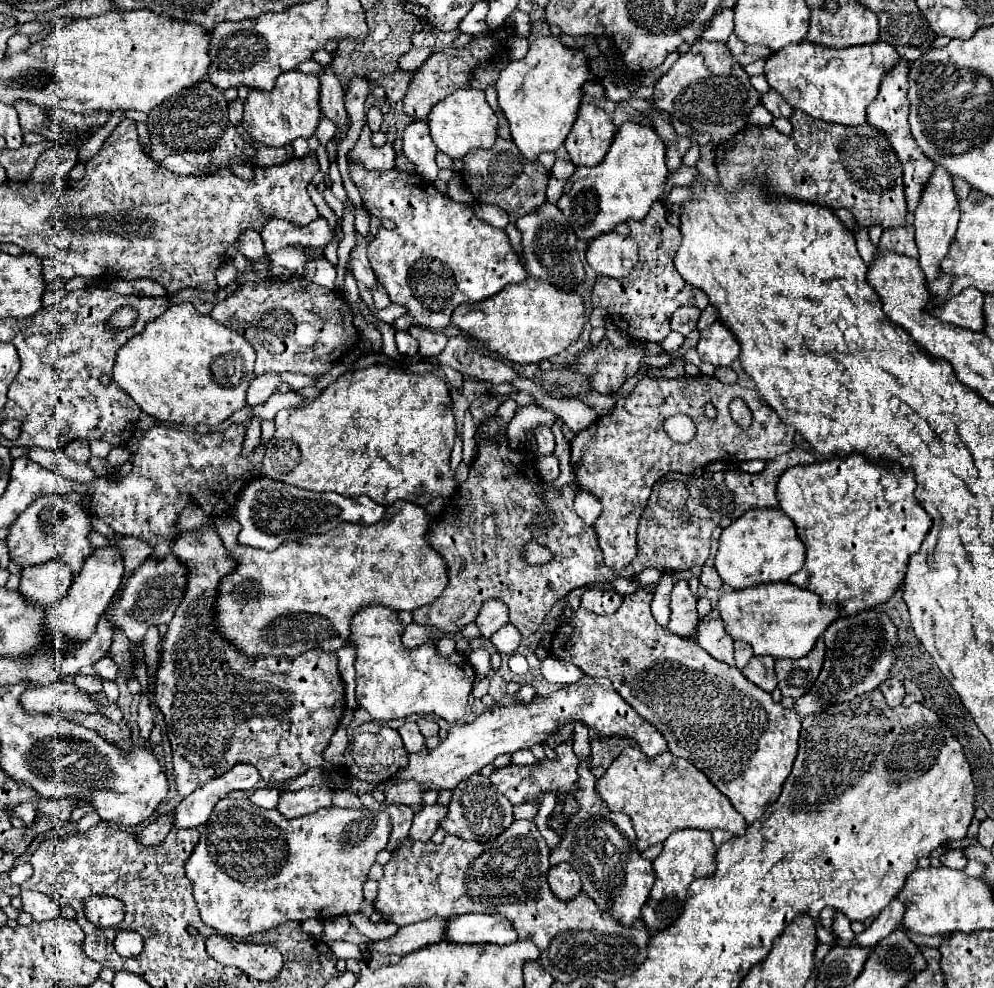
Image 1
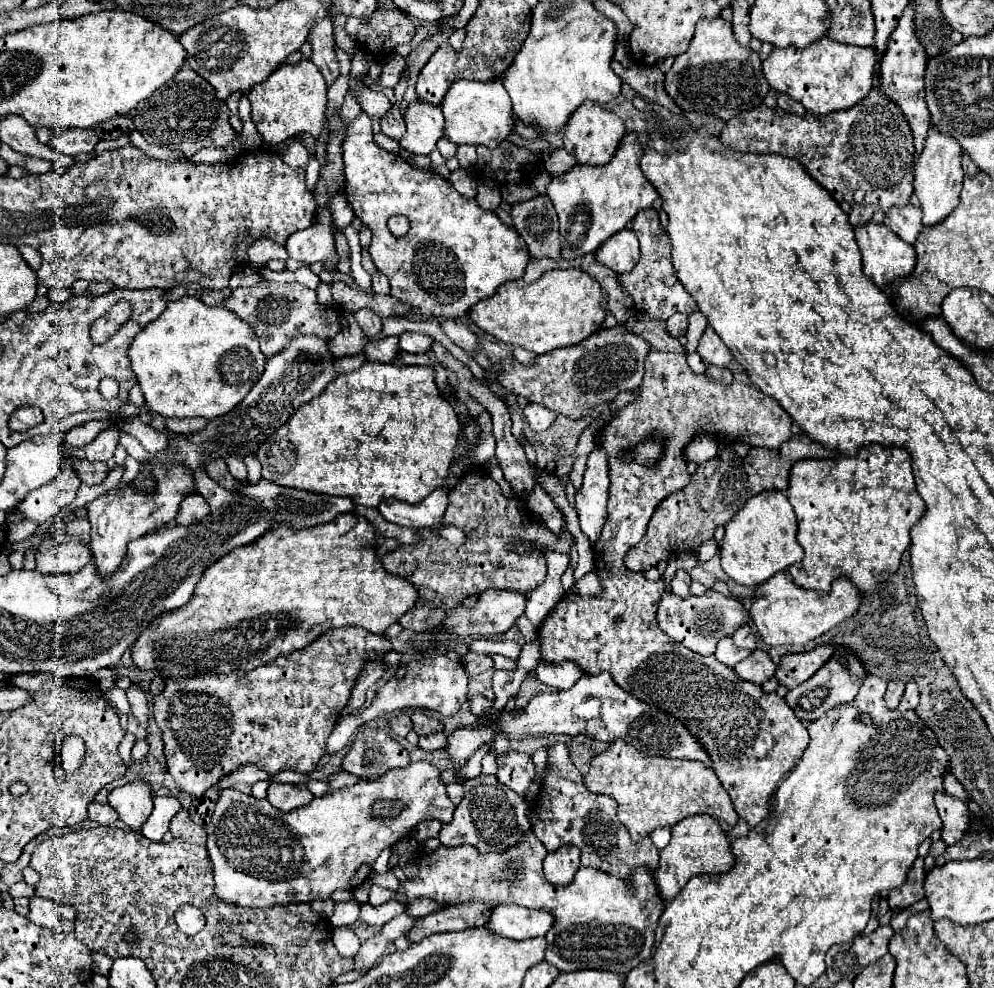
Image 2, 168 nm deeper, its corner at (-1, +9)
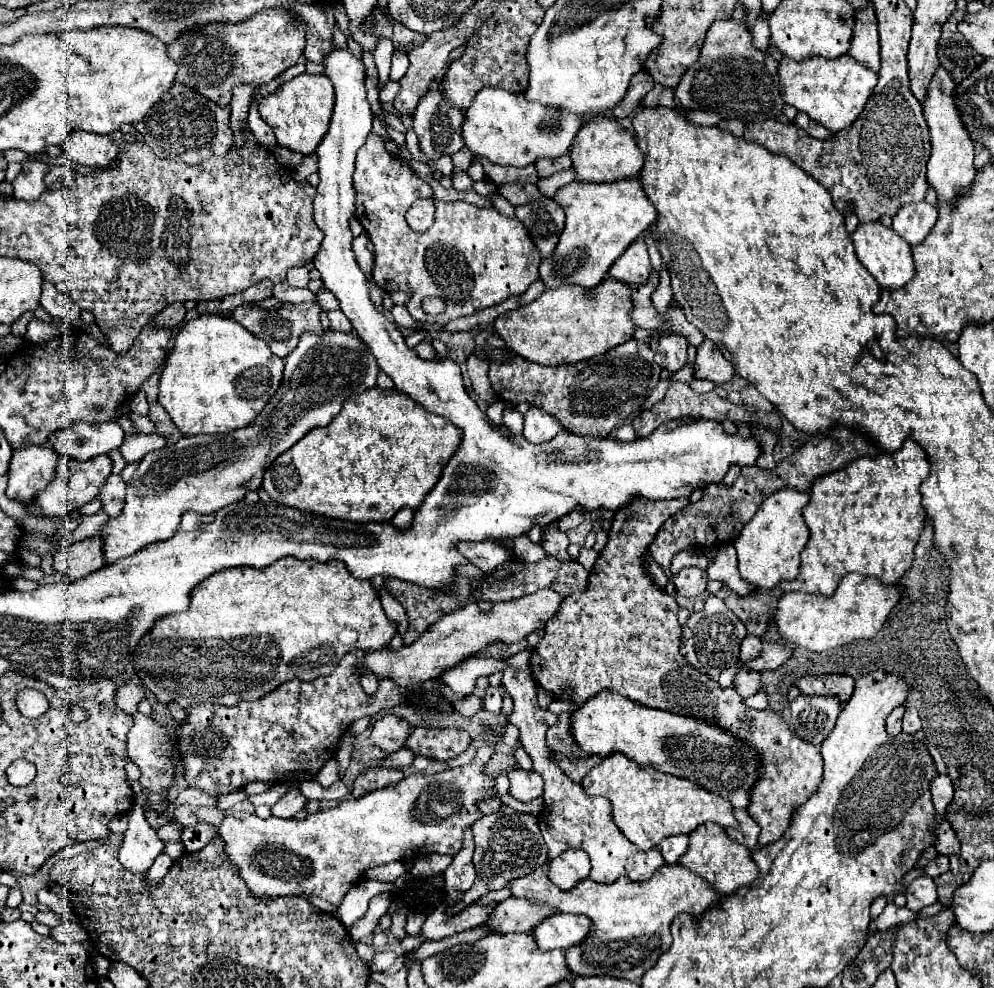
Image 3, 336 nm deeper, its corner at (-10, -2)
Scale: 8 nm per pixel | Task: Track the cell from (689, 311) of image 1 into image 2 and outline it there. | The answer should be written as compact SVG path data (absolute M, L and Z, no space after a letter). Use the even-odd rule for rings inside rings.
M675 314L667 320L667 332L675 338L681 338L685 336L685 330L687 330L687 316L685 314Z

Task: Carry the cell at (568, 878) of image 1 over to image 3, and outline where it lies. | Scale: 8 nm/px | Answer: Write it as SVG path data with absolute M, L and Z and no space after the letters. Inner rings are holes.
M568 849L560 857L550 859L550 881L568 891L572 889L580 879L588 877L590 873L590 859L580 849Z

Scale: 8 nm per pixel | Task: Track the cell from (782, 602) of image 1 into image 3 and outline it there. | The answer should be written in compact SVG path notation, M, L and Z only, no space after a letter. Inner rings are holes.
M848 573L840 581L832 597L806 595L806 593L784 593L778 601L774 621L776 621L780 637L786 643L798 645L812 653L822 653L822 651L852 643L856 639L874 637L884 625L888 613L892 611L892 607L896 605L900 597L900 591L896 589L898 585L884 587L874 577L862 577L858 573Z

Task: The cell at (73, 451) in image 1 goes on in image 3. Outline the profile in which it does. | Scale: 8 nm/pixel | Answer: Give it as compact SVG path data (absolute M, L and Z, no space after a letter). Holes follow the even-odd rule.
M116 421L110 423L74 423L64 431L50 435L50 443L64 457L94 459L102 453L110 453L124 443L126 433Z

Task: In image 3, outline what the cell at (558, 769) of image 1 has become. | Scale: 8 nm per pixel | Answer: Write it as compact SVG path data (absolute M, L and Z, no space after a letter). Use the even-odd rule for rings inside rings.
M512 769L508 773L510 779L510 795L518 801L532 801L534 797L544 793L544 781L540 773L526 769Z

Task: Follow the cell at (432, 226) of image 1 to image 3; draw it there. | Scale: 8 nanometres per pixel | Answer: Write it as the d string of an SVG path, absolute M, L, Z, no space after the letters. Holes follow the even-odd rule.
M376 133L368 135L356 155L354 189L356 219L374 243L372 279L384 291L412 289L406 307L420 323L446 323L472 315L512 295L522 295L538 279L540 251L516 217L504 217L496 209L480 209L464 201L434 201L434 225L424 233L412 231L404 215L414 201L432 199L432 189L412 173L404 159L390 155L384 149L384 139ZM426 297L444 299L444 313L438 317L424 313L422 301Z

